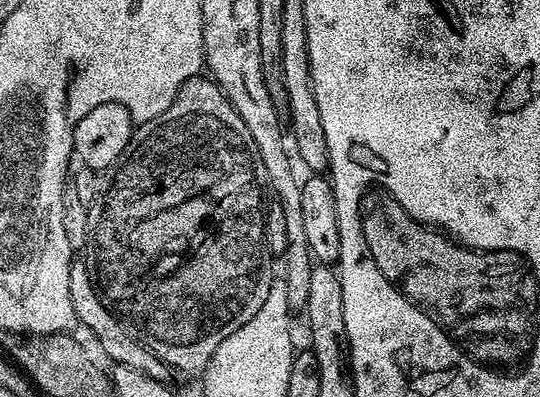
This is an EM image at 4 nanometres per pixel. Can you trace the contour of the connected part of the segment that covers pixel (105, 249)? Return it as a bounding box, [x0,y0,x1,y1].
[89,79,273,374]

